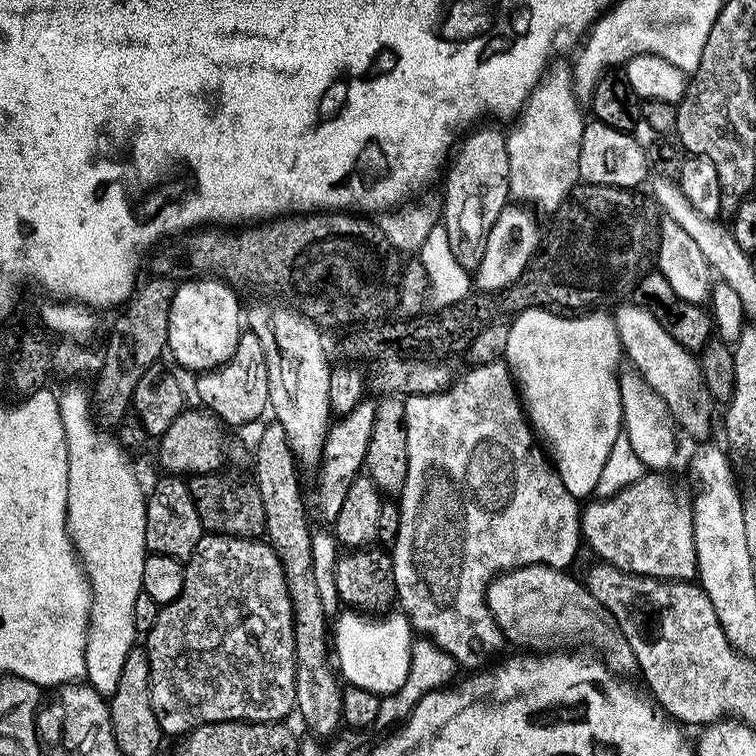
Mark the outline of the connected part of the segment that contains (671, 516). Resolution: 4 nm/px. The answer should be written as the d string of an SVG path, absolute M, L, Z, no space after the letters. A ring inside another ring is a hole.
M644 474L633 484L626 485L621 492L608 499L593 499L593 504L585 503L580 513L580 535L583 543L588 544L597 552L599 559L605 564L618 566L623 572L635 571L642 576L652 576L656 580L687 580L697 579L696 543L692 524L692 509L676 497L672 484L664 474ZM632 528L656 528L640 544L636 552L636 565L632 565Z

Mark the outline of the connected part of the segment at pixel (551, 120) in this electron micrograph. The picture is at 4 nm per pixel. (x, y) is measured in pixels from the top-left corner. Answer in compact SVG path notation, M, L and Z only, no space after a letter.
M556 62L549 67L544 79L534 89L532 97L524 105L523 112L511 125L512 132L507 133L508 157L510 158L509 197L521 205L531 206L533 209L541 208L548 214L555 213L558 205L564 202L570 190L575 188L580 180L578 150L582 146L582 130L586 123L586 116L580 113L581 101L576 95L576 89L572 86L571 67L567 63L565 65L560 63L564 62Z

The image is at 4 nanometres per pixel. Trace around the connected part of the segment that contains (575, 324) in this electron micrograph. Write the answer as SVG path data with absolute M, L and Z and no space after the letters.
M531 308L519 313L508 324L504 360L516 381L524 411L546 449L552 467L562 478L562 486L566 486L572 496L583 498L595 493L610 452L622 436L624 411L616 368L616 363L622 360L622 349L615 322L607 311L576 314L573 320L568 316L571 315L546 308Z

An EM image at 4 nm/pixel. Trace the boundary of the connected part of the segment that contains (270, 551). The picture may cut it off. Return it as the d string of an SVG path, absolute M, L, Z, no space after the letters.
M206 534L206 535L205 535L205 536L203 536L203 538L202 538L202 539L200 539L200 541L199 541L199 542L198 542L198 546L197 546L197 547L196 547L196 549L195 549L195 550L194 550L194 554L193 554L193 555L192 555L192 556L189 556L189 557L188 557L188 559L187 559L187 561L186 561L186 563L185 563L185 564L184 564L184 581L183 581L183 582L182 582L182 594L178 594L178 598L174 598L174 602L173 602L173 603L172 603L172 604L165 604L165 605L163 605L163 607L161 607L161 609L160 609L160 613L159 613L159 614L158 614L158 618L157 618L157 619L156 619L156 621L155 621L155 622L154 622L154 626L153 626L153 627L152 627L152 629L151 629L151 630L149 630L149 631L148 631L148 633L146 633L146 640L148 640L148 644L147 644L147 643L146 643L146 651L147 651L147 654L148 654L148 661L149 661L149 662L151 662L151 664L152 664L152 665L151 665L151 666L150 666L150 682L151 682L151 683L152 683L152 705L153 705L153 706L154 706L154 718L158 718L158 726L159 726L159 727L160 727L160 729L162 729L162 731L164 731L164 735L165 735L165 737L168 737L168 738L171 738L171 736L177 736L177 738L180 738L180 737L183 737L183 736L184 736L184 735L185 735L185 734L187 734L187 733L189 733L189 732L193 732L193 731L194 731L194 730L195 730L195 728L197 728L197 727L198 727L198 726L202 726L202 725L203 725L203 724L213 724L213 723L214 723L214 722L226 722L226 721L227 721L227 720L244 720L244 721L246 721L246 722L247 722L247 724L275 724L275 723L277 723L277 722L284 722L284 721L287 721L287 719L286 719L286 718L287 718L287 716L288 716L288 715L290 715L290 714L291 714L291 715L293 715L293 712L294 712L294 709L295 709L295 707L296 707L296 691L295 691L295 690L294 690L294 682L295 682L295 681L296 681L296 663L295 663L295 662L294 662L294 626L293 626L293 625L292 625L292 602L291 602L291 600L290 600L290 594L289 594L289 593L288 593L288 586L287 586L287 584L286 584L286 574L285 574L285 573L284 573L284 570L283 570L283 568L282 568L282 562L281 562L281 561L280 561L280 558L279 558L279 556L278 556L278 554L277 554L277 553L276 553L276 551L274 551L274 549L273 549L273 548L272 548L272 546L271 546L271 544L269 544L269 543L267 543L267 542L265 542L265 541L264 541L264 540L263 540L263 539L260 539L260 538L257 538L257 539L254 539L254 540L244 540L244 539L243 539L243 538L242 538L242 537L240 537L240 536L213 536L213 535L211 535L211 534Z

